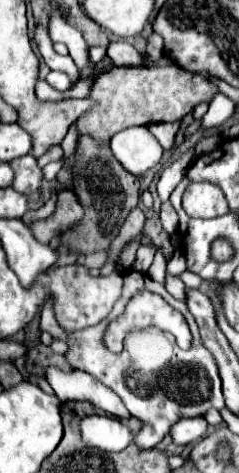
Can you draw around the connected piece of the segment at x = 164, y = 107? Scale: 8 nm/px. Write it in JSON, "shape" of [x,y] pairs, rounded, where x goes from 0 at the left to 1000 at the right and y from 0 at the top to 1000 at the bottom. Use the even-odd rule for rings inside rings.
{"shape":[[[741,137],[464,142],[397,167],[372,205],[397,209],[406,222],[331,247],[322,268],[331,281],[364,281],[414,298],[456,298],[481,281],[556,264],[749,256],[833,218],[883,218],[908,197],[916,188],[883,167],[782,154]]]}

